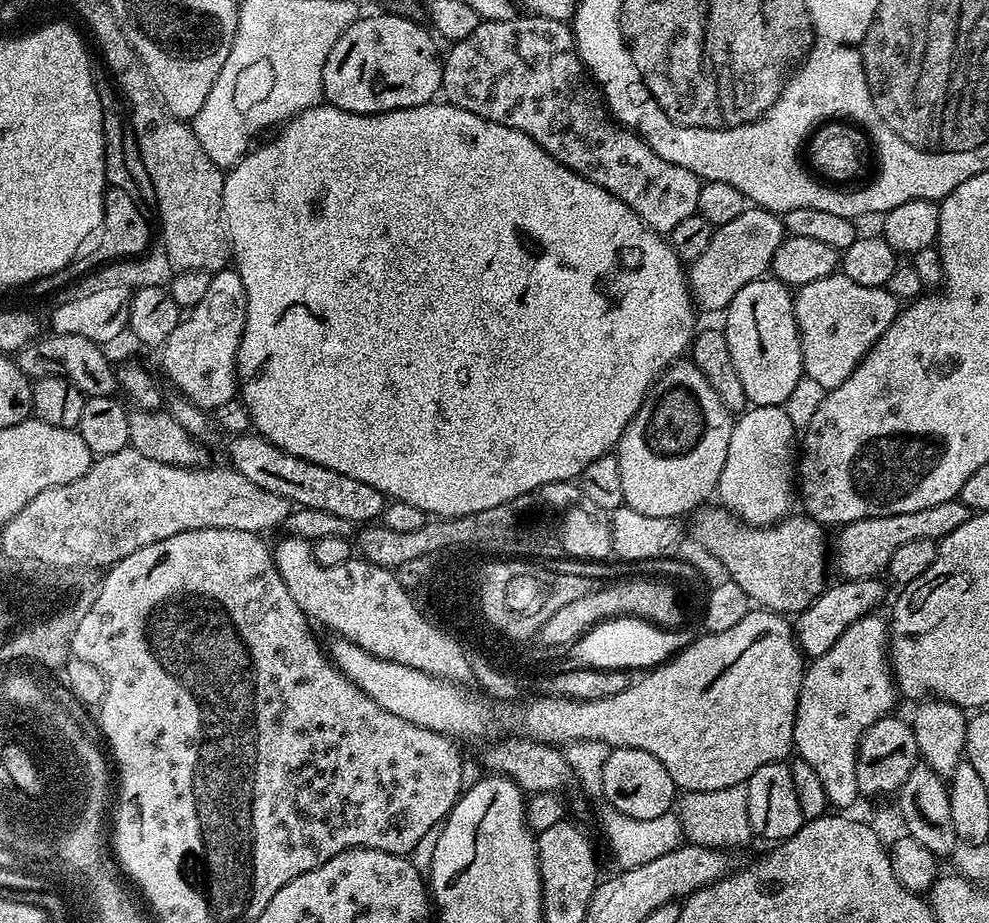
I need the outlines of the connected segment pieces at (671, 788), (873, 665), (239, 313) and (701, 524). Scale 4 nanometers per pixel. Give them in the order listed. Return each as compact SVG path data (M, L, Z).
M613 748L602 766L603 799L630 818L650 819L671 813L678 796L676 783L666 774L666 766L646 754L646 750L633 748Z
M880 614L864 616L854 622L826 650L805 667L796 703L792 742L797 757L810 762L829 805L848 810L858 800L856 790L856 748L860 735L875 720L889 715L898 701L898 689L890 671L886 645L890 624Z
M235 270L215 273L202 302L190 309L162 346L164 372L183 399L205 410L237 399L236 355L245 322L246 286L242 286L242 278Z
M723 506L708 507L701 507L695 513L696 541L714 558L718 558L718 562L722 562L725 573L738 586L742 586L742 590L748 595L753 605L770 612L798 614L820 597L820 593L826 587L824 571L830 568L830 540L829 537L828 540L824 537L825 525L813 520L807 514L799 514L800 516L789 514L784 519L776 521L775 524L757 526L744 523Z

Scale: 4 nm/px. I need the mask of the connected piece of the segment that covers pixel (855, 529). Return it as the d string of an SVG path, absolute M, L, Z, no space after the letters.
M957 498L950 502L938 502L938 506L930 506L926 510L914 510L910 514L890 514L850 522L837 531L840 533L836 540L834 536L834 568L837 568L841 572L839 575L846 580L879 577L887 569L898 546L914 542L918 538L939 542L946 534L958 530L958 526L962 526L962 522L966 522L969 515L969 508Z

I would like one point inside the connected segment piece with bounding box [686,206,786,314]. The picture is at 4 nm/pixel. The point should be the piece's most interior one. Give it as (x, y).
(740, 252)

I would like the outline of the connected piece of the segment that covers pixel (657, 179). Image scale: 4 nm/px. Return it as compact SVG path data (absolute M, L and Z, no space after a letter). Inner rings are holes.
M517 14L510 20L481 20L468 37L455 41L449 48L452 49L442 60L442 96L447 103L534 138L534 142L562 166L626 202L640 221L655 232L670 234L682 218L697 215L700 177L689 168L658 158L642 137L613 119L601 93L580 63L571 27L565 21L531 14Z

